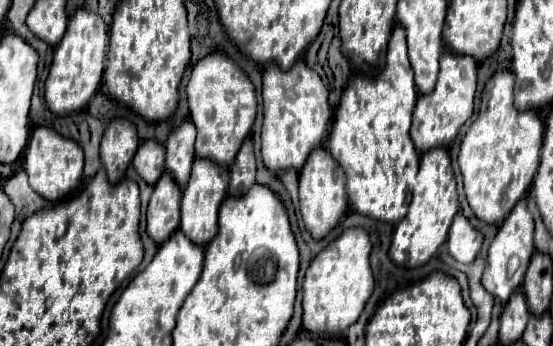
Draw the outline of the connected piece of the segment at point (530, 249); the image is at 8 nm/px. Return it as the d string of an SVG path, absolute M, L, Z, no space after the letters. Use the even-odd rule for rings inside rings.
M521 198L515 208L509 212L509 216L503 220L503 224L499 226L499 232L497 236L493 238L491 246L489 246L489 256L487 256L487 264L485 264L485 272L483 272L483 286L487 292L491 292L495 298L499 298L503 304L509 300L511 292L515 288L521 288L521 282L523 282L523 276L525 276L525 270L527 270L527 264L529 264L529 258L531 254L535 252L535 244L533 244L533 218L527 210L527 204L525 200ZM511 256L519 256L521 260L521 266L515 270L513 276L507 274L507 262Z

